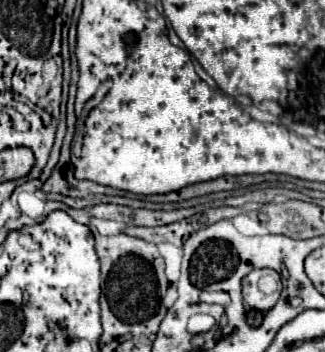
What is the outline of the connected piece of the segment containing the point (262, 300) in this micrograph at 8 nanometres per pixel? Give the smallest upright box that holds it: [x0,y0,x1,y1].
[243,269,281,311]

